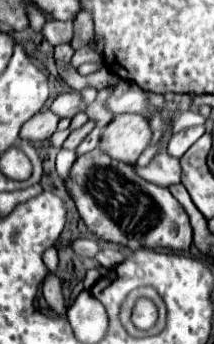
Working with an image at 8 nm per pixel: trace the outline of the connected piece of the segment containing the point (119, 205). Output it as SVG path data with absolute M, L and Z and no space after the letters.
M99 149L81 155L73 163L67 189L87 229L103 241L125 245L131 251L139 247L189 251L193 243L189 217L169 189L141 179L131 165L113 161Z

